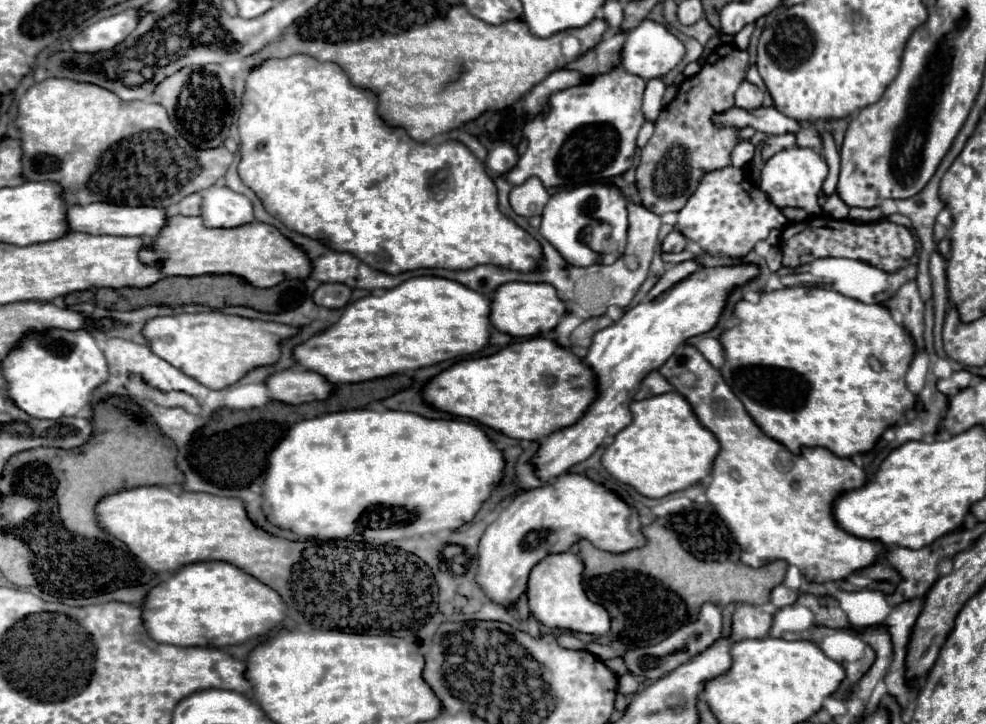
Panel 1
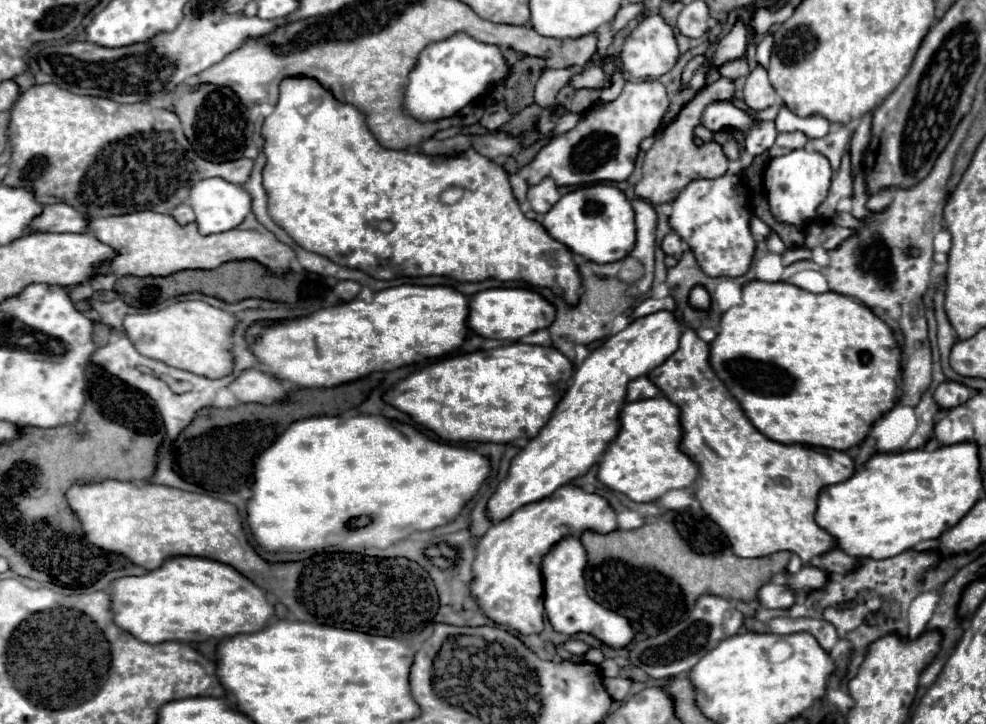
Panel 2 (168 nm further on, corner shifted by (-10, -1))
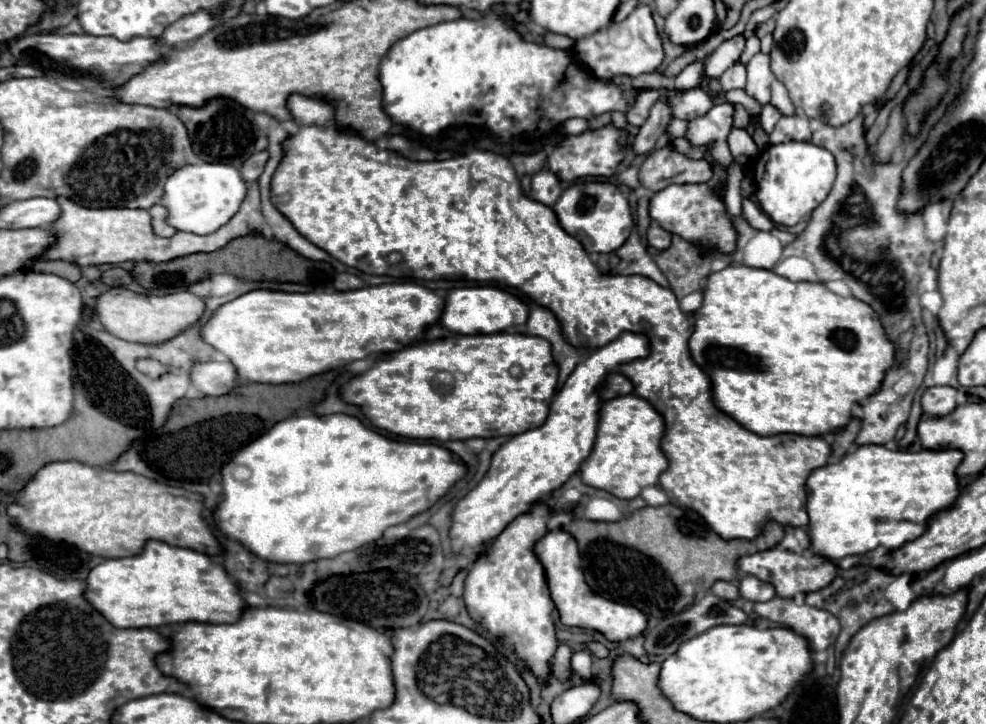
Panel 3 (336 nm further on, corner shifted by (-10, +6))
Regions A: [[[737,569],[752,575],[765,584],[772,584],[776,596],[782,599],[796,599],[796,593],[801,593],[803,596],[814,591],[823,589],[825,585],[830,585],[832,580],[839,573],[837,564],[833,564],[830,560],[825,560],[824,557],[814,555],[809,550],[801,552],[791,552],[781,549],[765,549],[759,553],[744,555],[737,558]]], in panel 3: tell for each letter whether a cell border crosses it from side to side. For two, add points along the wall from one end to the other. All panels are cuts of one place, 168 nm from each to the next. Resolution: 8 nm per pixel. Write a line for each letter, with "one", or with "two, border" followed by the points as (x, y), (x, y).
A: one

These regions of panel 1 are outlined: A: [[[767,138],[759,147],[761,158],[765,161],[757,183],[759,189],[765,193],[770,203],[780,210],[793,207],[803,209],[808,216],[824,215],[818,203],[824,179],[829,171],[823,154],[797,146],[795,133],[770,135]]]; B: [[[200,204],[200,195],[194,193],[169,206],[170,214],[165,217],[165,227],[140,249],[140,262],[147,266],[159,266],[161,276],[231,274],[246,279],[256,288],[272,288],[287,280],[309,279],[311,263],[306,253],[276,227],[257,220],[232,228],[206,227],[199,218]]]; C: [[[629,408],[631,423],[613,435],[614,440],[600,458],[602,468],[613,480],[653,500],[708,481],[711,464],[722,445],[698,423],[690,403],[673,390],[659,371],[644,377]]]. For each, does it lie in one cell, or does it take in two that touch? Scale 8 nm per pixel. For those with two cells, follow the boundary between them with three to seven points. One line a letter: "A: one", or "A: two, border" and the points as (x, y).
A: two, border (796, 146), (789, 146), (775, 152), (765, 162)
B: two, border (170, 213), (184, 214), (198, 216)
C: two, border (673, 390), (653, 395), (634, 400)

